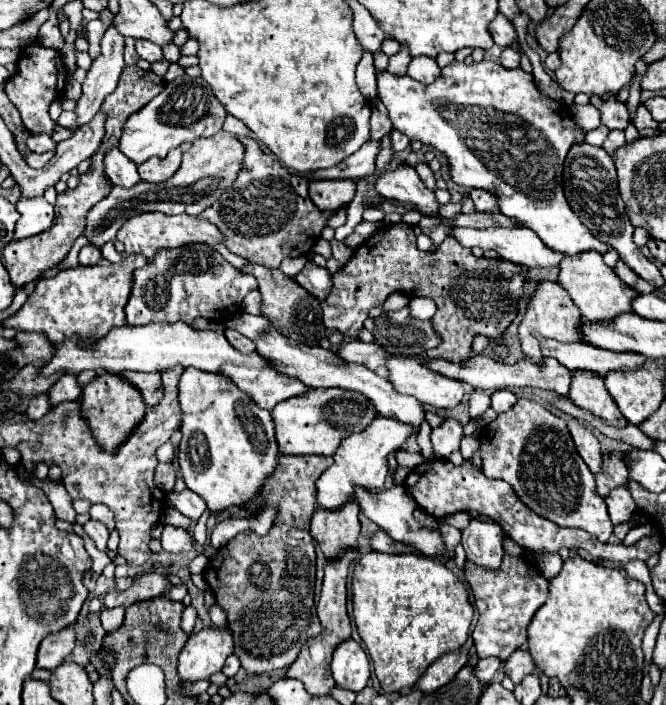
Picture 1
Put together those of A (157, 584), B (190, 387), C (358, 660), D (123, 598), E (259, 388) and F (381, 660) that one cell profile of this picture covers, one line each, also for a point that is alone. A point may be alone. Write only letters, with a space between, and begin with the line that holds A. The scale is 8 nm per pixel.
A D
B
C
E
F

